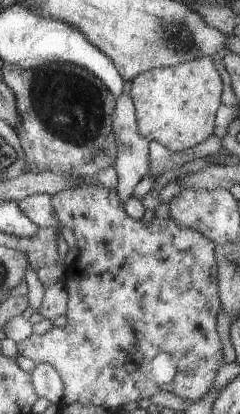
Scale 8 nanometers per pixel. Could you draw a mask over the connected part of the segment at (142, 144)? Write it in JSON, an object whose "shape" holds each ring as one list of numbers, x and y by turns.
{"shape":[[122,93,116,100,116,106,114,112,112,112,112,130,114,130,116,139,116,150,118,151,115,169,118,175,118,186,116,192,118,192,118,198,120,202,126,205,128,198,133,196,134,188,144,175,147,174,150,169,150,141,142,138,138,134,139,126,136,124,136,109,135,104,130,98,130,94]]}

